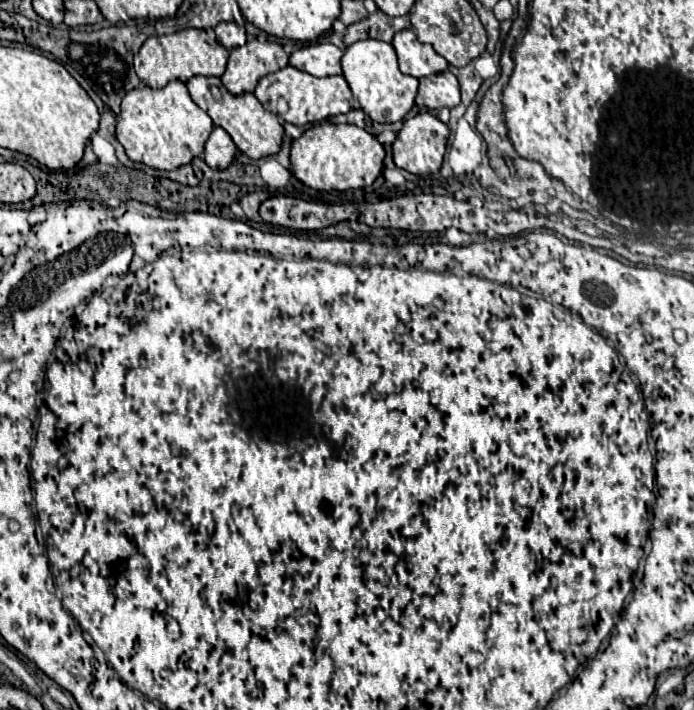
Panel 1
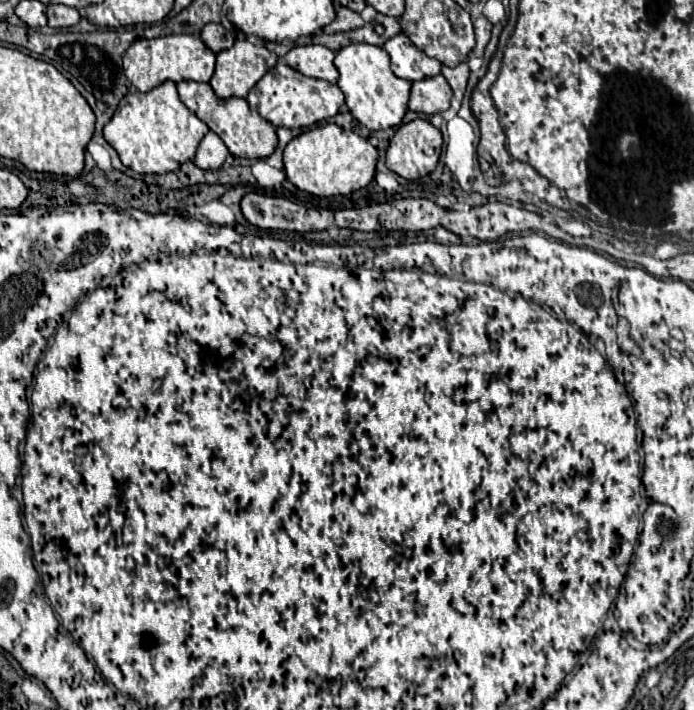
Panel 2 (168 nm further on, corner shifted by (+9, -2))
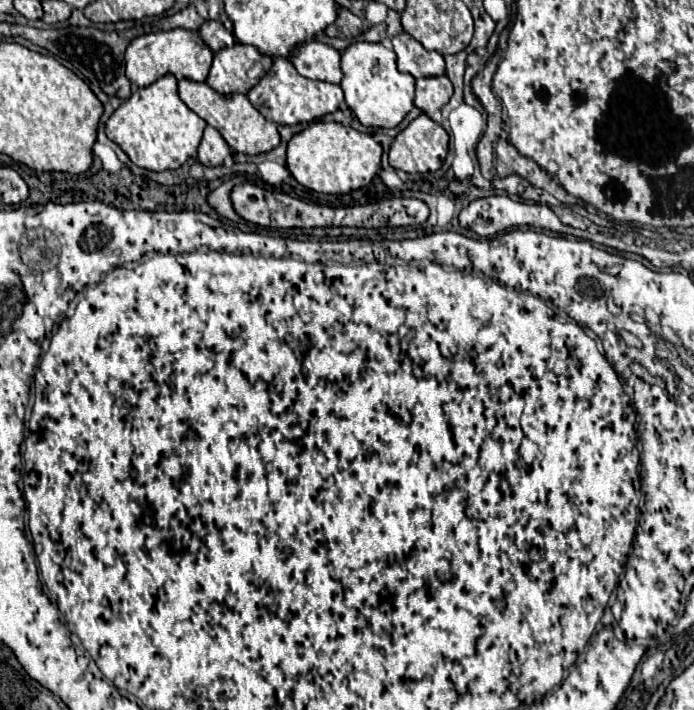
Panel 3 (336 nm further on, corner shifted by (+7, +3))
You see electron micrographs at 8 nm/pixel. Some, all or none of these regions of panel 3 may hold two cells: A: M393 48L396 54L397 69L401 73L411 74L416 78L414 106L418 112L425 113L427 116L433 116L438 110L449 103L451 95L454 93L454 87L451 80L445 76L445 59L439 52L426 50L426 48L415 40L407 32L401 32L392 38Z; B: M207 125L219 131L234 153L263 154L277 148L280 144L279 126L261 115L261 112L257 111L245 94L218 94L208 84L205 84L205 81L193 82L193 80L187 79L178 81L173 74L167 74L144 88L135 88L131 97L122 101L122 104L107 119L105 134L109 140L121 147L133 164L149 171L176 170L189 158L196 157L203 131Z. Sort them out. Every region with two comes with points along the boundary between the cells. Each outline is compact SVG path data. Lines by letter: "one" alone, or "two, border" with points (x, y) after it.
A: two, border (444, 75), (418, 77), (416, 79)
B: two, border (178, 81), (177, 94), (180, 99), (208, 124)

